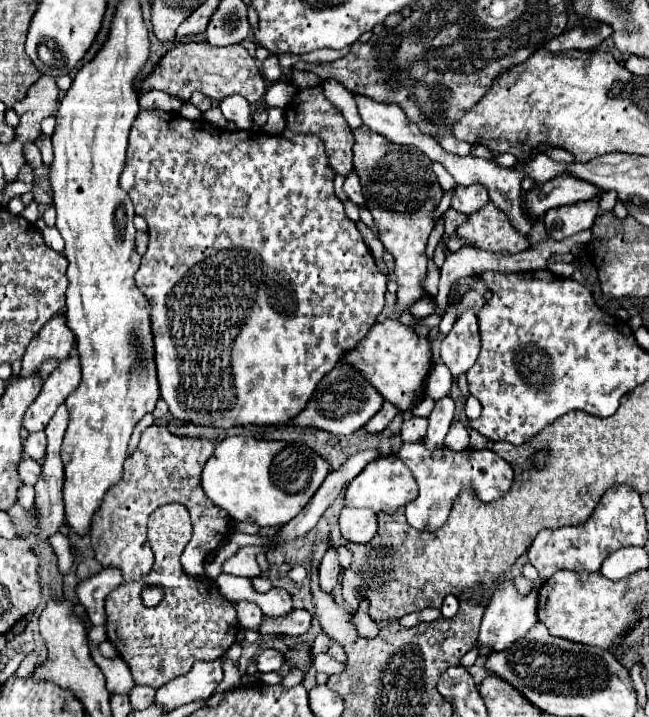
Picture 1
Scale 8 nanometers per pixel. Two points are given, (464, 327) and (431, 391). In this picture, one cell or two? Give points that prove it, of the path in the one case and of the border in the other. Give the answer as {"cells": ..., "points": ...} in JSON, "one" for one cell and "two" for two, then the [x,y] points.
{"cells":"two","points":[[443,362],[444,365],[448,366],[448,369],[450,369],[453,378],[456,381]]}

